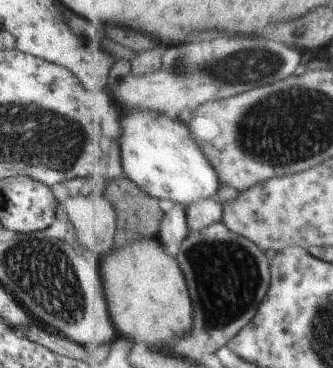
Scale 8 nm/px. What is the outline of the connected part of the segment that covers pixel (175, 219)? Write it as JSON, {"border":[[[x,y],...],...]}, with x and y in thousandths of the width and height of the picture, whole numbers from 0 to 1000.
{"border":[[[508,552],[495,560],[492,598],[480,611],[471,647],[520,696],[538,688],[544,658],[568,641],[559,571],[562,563],[541,552]]]}

